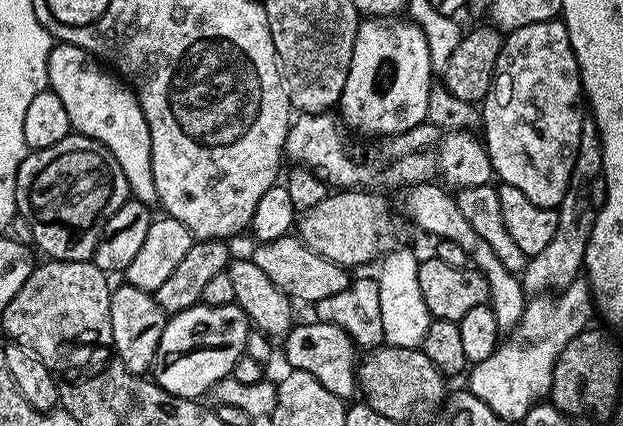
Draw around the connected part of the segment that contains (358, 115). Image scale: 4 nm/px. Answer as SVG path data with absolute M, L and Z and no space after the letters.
M366 17L357 27L339 114L346 127L358 135L402 134L427 119L427 96L435 85L427 40L412 21L397 21L396 17Z

